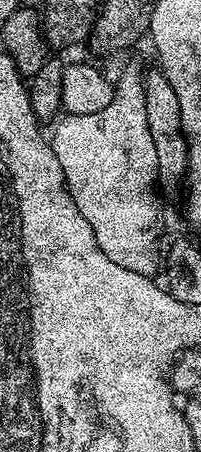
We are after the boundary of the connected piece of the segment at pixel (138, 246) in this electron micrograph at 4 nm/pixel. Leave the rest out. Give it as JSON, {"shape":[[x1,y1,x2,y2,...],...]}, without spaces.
{"shape":[[128,69,120,78,115,78,113,98,102,111,88,115,67,114,55,125,56,130,50,133,52,150,58,155,70,195,78,211,82,211,82,219,90,223,98,247,106,251,106,259,118,263,118,267,126,271,155,274,155,269,159,270,162,265,160,201,156,198,158,151,154,151,154,139,150,139,150,125,146,123,146,95,141,70]]}

